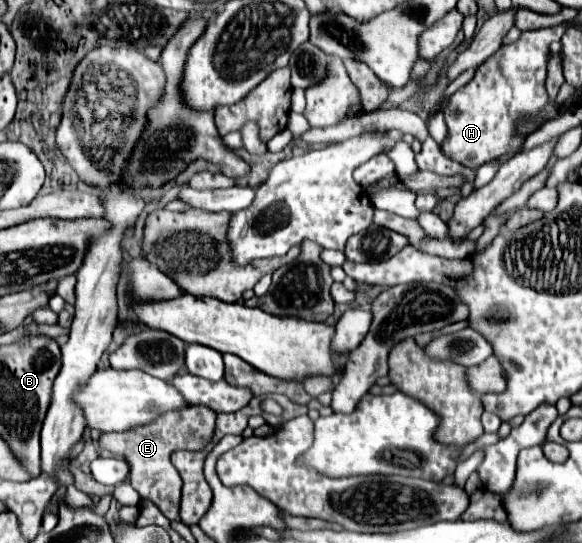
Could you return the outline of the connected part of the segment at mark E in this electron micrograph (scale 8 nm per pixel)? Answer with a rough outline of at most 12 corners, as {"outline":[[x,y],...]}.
{"outline":[[185,406],[101,434],[131,466],[131,486],[179,520],[175,450],[211,442],[217,414]]}

